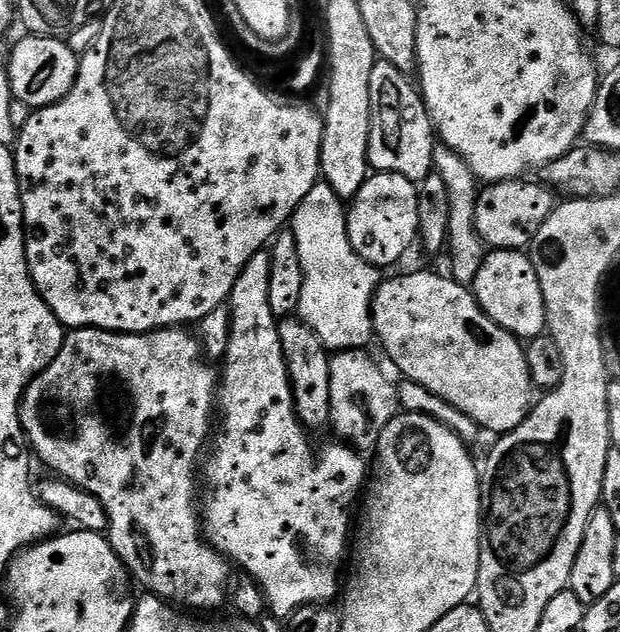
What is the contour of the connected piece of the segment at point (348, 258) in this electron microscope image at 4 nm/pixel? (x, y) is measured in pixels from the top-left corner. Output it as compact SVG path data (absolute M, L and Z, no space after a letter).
M319 182L310 189L304 200L298 205L298 209L292 214L290 230L298 241L298 257L302 257L302 273L304 284L302 285L302 297L299 318L304 320L310 329L318 335L318 341L330 353L340 351L359 351L367 348L368 342L373 342L372 329L372 298L376 296L376 288L382 282L382 275L377 268L368 263L350 245L348 236L348 216L346 214L345 200L330 189L326 182Z

